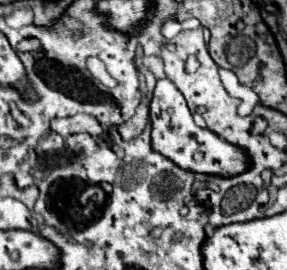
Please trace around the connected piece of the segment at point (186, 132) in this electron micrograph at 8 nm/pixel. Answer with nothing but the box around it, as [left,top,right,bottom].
[151,78,247,176]

